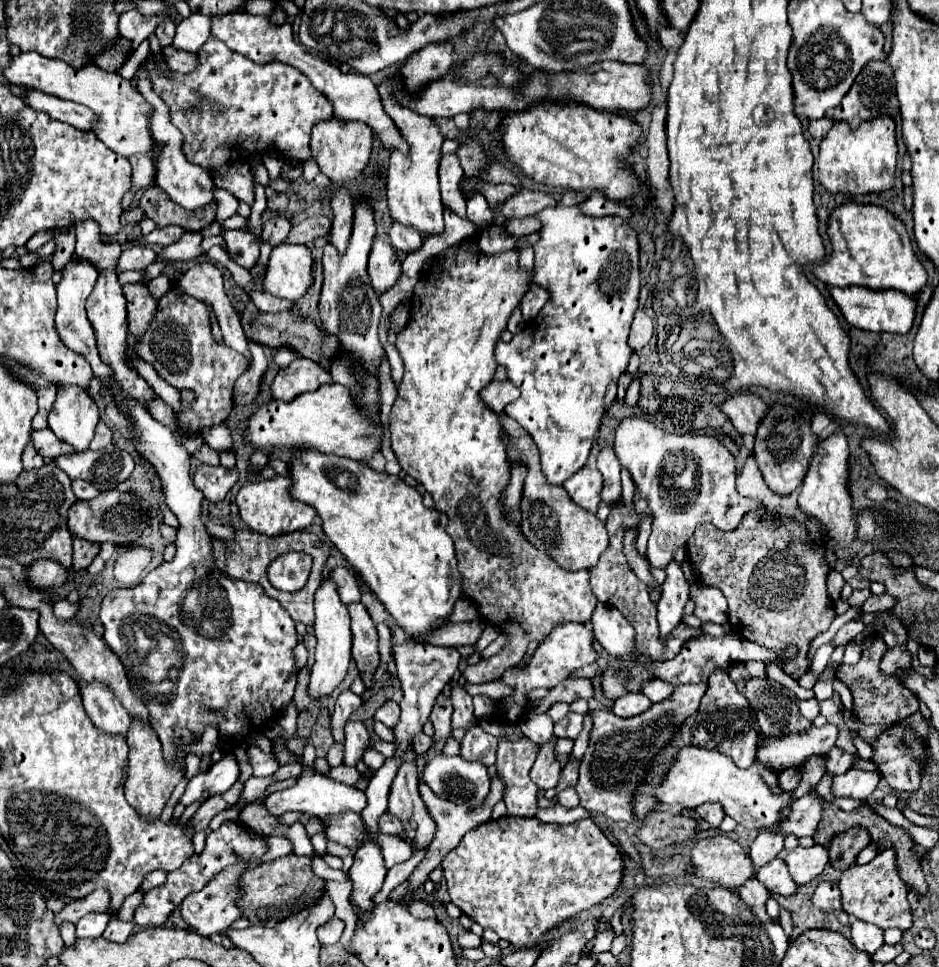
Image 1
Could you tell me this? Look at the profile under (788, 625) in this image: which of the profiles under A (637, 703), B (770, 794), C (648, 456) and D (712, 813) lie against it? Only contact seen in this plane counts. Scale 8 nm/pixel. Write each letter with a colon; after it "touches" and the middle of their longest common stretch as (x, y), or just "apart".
A: apart
B: apart
C: touches (722, 530)
D: apart

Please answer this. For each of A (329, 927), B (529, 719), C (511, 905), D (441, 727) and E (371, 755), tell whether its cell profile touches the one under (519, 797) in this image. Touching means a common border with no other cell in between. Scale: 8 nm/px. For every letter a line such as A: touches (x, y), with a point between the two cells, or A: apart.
A: apart
B: touches (532, 740)
C: touches (520, 816)
D: apart
E: apart

